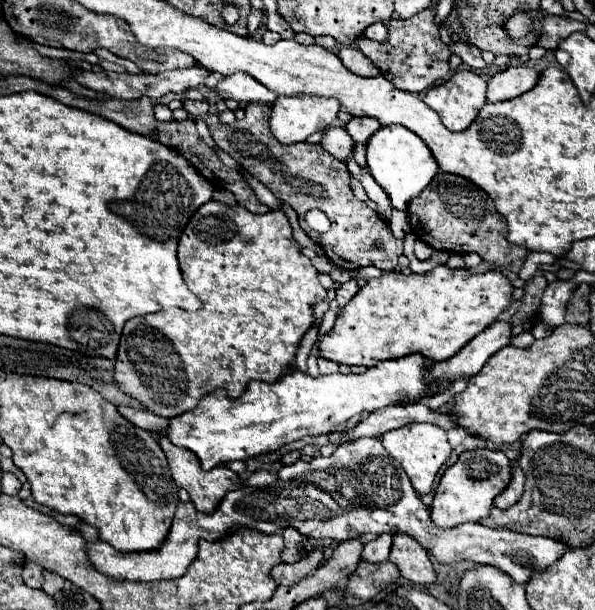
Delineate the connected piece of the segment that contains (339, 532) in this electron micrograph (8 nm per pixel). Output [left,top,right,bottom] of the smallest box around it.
[86,437,568,583]

